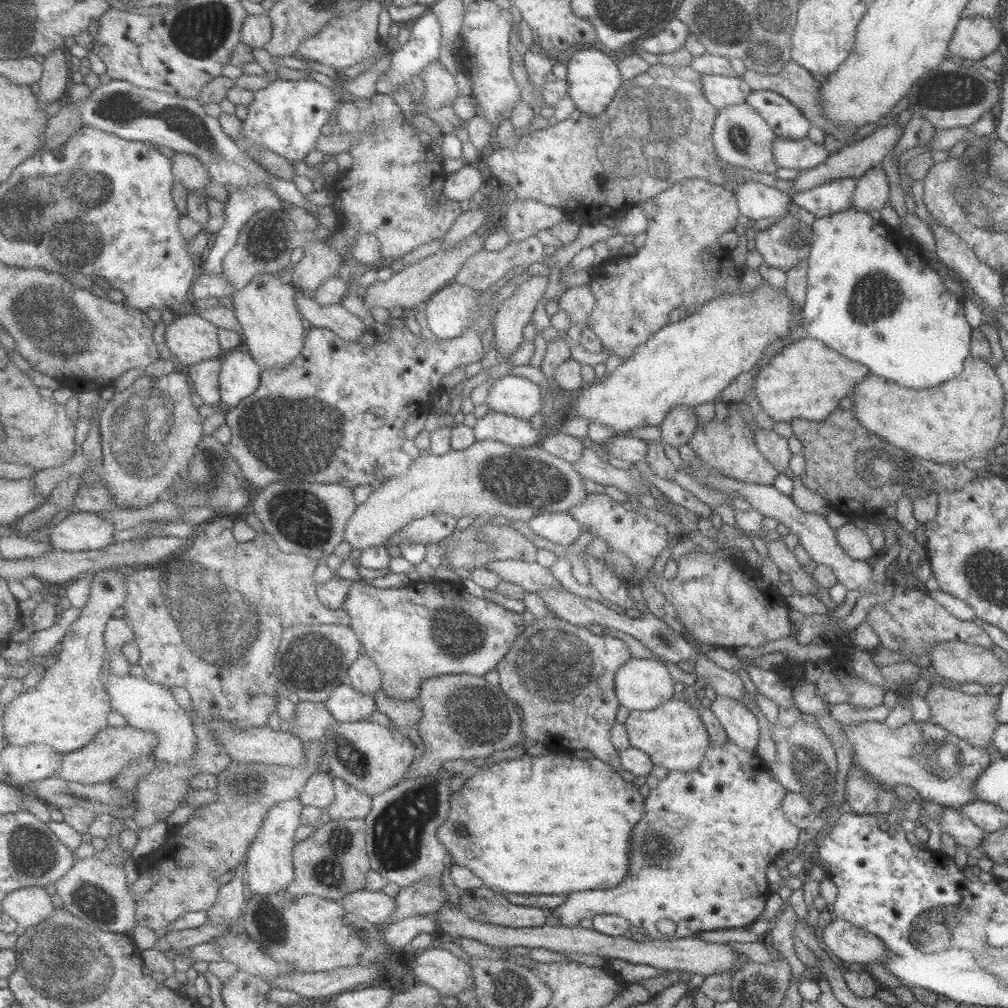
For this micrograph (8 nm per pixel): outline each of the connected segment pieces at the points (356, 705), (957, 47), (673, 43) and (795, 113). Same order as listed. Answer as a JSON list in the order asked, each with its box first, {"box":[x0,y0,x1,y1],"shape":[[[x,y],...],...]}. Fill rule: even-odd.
[{"box":[326,683,378,723],"shape":[[[349,683],[339,686],[326,705],[333,716],[343,723],[368,722],[378,710],[375,698]]]},{"box":[948,15,1003,61],"shape":[[[981,15],[961,17],[948,44],[948,54],[978,61],[983,56],[1003,48],[1002,30],[992,18]]]},{"box":[641,16,689,55],"shape":[[[674,16],[655,36],[643,40],[641,48],[654,55],[672,53],[684,46],[689,34],[688,26]]]},{"box":[744,90,810,140],"shape":[[[770,90],[751,91],[744,100],[771,128],[777,138],[799,140],[807,137],[810,121],[786,98]]]}]

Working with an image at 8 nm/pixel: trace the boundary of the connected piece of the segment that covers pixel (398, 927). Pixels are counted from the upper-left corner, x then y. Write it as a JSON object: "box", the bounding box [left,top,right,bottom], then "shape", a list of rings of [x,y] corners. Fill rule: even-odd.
{"box":[382,914,440,950],"shape":[[[436,914],[409,916],[382,929],[386,943],[393,950],[409,948],[413,939],[421,932],[430,932],[440,936],[440,924]]]}

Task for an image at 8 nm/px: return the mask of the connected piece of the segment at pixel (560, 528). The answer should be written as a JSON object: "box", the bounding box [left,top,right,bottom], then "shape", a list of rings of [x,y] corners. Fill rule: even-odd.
{"box":[527,512,584,547],"shape":[[[569,512],[544,514],[528,520],[527,524],[535,536],[566,547],[570,547],[584,532],[581,523]]]}

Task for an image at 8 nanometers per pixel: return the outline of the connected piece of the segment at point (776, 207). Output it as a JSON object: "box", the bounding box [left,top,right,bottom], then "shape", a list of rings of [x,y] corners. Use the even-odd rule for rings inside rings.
{"box":[733,181,791,221],"shape":[[[756,181],[741,184],[733,194],[738,214],[747,220],[767,217],[778,221],[787,214],[785,207],[791,204],[789,194]]]}

